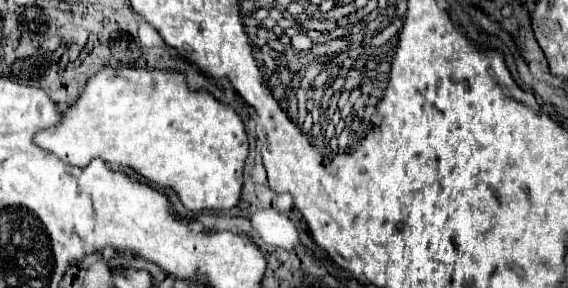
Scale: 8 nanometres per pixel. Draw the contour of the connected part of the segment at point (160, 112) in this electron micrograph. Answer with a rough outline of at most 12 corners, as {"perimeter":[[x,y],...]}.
{"perimeter":[[105,67],[35,143],[189,211],[241,199],[239,113],[177,69]]}

